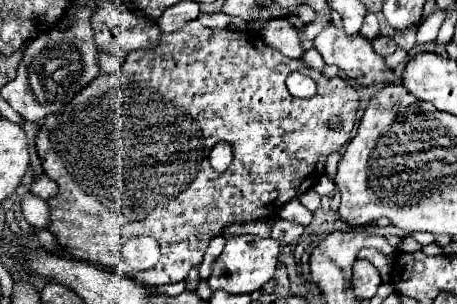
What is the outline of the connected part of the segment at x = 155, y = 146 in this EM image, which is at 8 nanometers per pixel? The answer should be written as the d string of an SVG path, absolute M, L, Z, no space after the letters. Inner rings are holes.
M196 20L192 22L190 30L178 30L174 34L162 34L162 44L156 50L130 52L128 58L124 60L122 68L116 74L100 74L78 96L74 96L74 100L70 100L70 104L66 104L66 108L62 108L62 112L58 112L54 116L46 116L46 120L40 124L40 130L36 134L36 152L42 160L42 168L44 168L46 176L58 184L58 194L48 200L48 206L50 206L48 230L56 236L56 242L70 256L74 256L78 260L88 260L92 264L118 268L120 256L122 256L122 246L130 238L152 236L158 240L162 256L154 268L138 274L136 280L144 282L144 284L160 286L160 284L174 284L174 282L186 280L190 268L194 268L202 262L210 240L214 236L222 236L226 226L236 224L236 222L240 224L240 222L266 220L266 218L278 216L280 208L286 202L304 194L320 180L320 176L324 174L324 162L326 162L328 154L332 154L334 150L340 150L350 140L350 132L354 128L356 112L359 108L358 92L342 76L326 78L326 76L318 74L318 84L320 84L318 94L314 94L308 100L300 100L300 98L290 96L284 80L292 72L308 72L308 68L302 60L292 60L288 56L282 56L278 50L270 48L258 32L252 32L252 30L212 30L212 28L204 28ZM334 114L338 114L342 118L342 126L338 130L328 128L328 118ZM218 142L228 142L234 150L234 160L228 166L228 170L224 170L224 172L216 172L208 162L208 152Z

